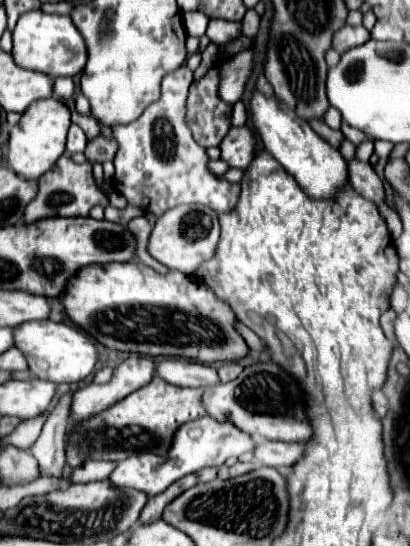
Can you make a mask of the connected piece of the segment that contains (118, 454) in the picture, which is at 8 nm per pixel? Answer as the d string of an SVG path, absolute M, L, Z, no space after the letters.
M156 375L146 387L130 393L112 407L100 411L98 415L92 415L90 419L76 423L68 433L70 439L66 439L66 463L72 469L76 469L88 459L122 461L134 453L164 455L170 449L172 437L182 423L206 415L200 403L202 391L204 389L170 385Z

